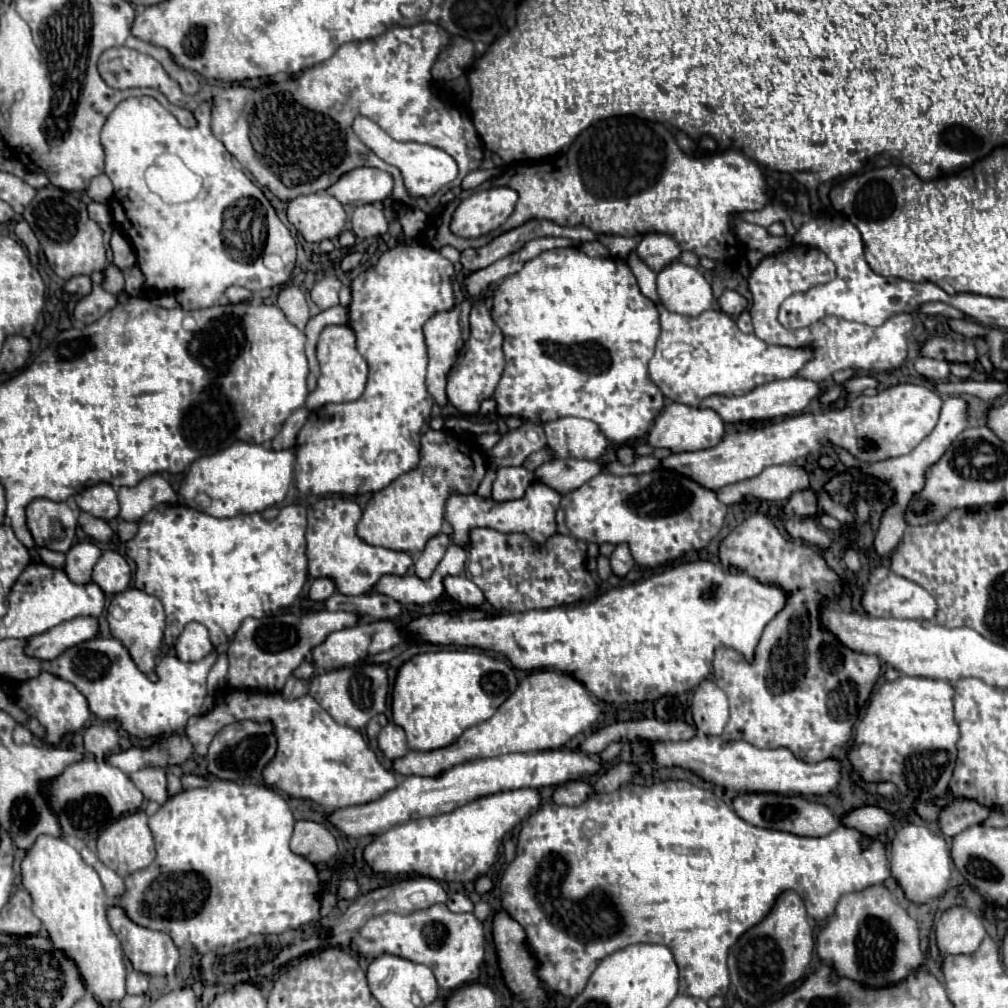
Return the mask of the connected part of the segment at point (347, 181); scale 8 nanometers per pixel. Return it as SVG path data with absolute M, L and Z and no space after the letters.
M355 168L341 176L325 192L343 206L361 206L379 202L393 190L393 178L377 168Z

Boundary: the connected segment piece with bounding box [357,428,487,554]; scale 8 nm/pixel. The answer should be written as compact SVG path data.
M429 428L421 438L421 462L419 462L419 466L413 472L399 476L393 484L389 484L381 492L375 492L373 498L367 502L367 506L363 510L363 518L357 526L359 538L365 540L367 544L383 546L383 548L389 548L389 550L401 550L401 552L409 552L409 554L423 552L427 542L431 538L435 538L437 534L441 534L445 498L451 496L453 492L475 494L483 476L485 476L485 472L487 472L487 462L485 462L485 456L481 452L479 454L473 454L473 452L465 454L459 448L455 448L455 444L451 444L451 438L449 438L447 432Z

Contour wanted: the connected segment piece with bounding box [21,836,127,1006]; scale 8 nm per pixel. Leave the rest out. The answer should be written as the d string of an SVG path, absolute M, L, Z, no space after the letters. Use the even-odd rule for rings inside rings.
M39 836L21 862L21 876L33 898L33 914L41 920L53 946L77 964L85 988L103 1006L121 1002L127 994L127 966L121 942L105 916L109 898L97 872L83 862L81 852L69 846L66 838Z

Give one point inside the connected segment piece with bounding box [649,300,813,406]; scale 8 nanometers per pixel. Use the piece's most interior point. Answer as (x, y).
(695, 357)

